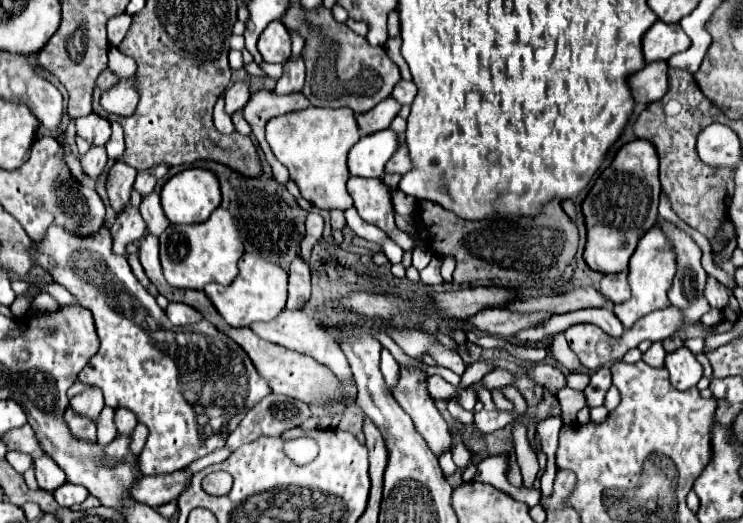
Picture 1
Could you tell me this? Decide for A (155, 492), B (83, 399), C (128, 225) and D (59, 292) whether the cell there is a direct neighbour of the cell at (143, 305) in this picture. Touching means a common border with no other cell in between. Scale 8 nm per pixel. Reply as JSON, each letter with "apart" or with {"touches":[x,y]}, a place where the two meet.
{"A":{"touches":[164,473]},"B":{"touches":[101,390]},"C":{"touches":[112,243]},"D":{"touches":[65,288]}}

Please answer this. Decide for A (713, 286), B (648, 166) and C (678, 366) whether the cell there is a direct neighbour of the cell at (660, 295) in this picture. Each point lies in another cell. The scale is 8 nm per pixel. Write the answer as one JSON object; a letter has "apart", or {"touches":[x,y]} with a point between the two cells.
{"A":"apart","B":{"touches":[638,244]},"C":"apart"}

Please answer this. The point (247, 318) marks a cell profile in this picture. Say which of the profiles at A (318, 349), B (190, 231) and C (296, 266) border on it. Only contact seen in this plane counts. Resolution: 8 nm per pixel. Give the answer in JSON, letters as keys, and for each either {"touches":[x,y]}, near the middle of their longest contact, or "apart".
{"A":{"touches":[266,321]},"B":{"touches":[232,280]},"C":{"touches":[286,288]}}

